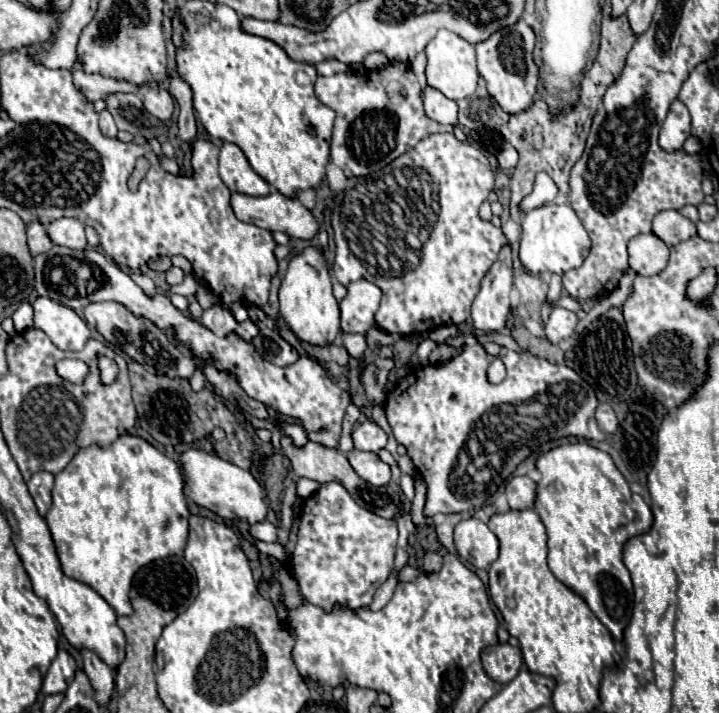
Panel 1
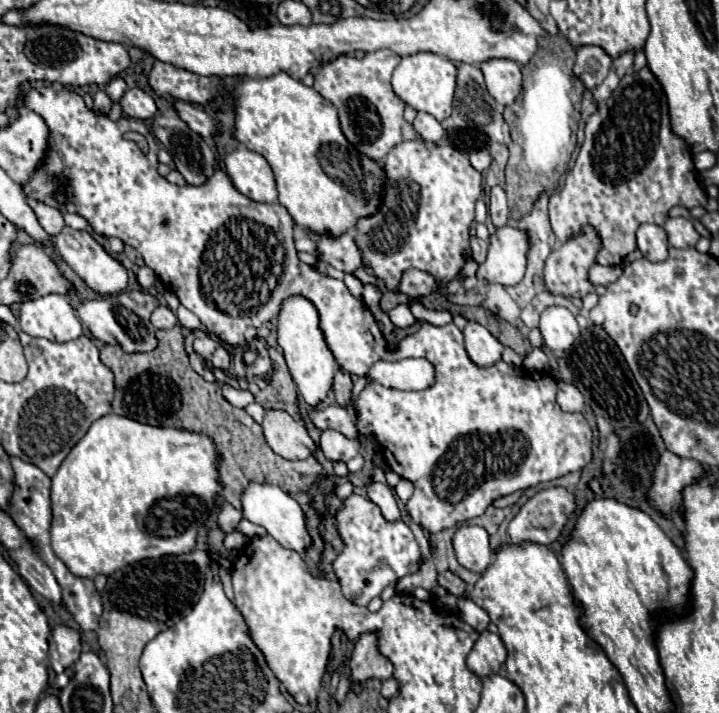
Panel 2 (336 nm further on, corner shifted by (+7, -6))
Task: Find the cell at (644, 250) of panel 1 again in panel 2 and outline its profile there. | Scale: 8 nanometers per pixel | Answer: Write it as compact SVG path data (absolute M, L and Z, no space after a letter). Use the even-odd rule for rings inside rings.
M642 224L636 232L638 248L650 262L664 262L668 256L668 236L658 224Z

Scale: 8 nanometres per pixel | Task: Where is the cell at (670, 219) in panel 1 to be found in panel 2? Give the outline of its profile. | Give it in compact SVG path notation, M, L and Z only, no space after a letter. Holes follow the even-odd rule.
M668 218L664 224L664 230L668 232L668 240L674 248L688 248L696 246L700 234L694 230L690 218Z

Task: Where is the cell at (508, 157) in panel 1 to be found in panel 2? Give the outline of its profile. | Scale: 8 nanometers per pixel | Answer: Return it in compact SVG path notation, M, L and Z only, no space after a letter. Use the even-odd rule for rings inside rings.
M482 148L478 151L473 151L469 154L469 161L478 172L484 172L488 166L490 166L490 162L492 162L492 158L490 158L490 154L488 154L488 150L486 148Z

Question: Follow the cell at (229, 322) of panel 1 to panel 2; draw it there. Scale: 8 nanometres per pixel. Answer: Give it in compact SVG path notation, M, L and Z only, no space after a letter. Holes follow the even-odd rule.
M200 336L200 338L194 340L194 352L196 352L198 356L202 356L202 358L212 356L212 352L214 352L218 346L220 346L220 342L214 340L214 338L210 338L210 336Z

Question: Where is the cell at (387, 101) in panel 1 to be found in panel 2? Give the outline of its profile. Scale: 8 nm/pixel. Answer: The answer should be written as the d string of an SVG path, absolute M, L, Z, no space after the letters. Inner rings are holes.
M376 50L368 52L362 58L354 56L338 56L336 60L324 64L314 80L314 90L328 98L340 116L340 126L344 136L352 142L356 150L370 156L376 162L400 142L418 140L420 136L412 130L412 126L404 120L404 102L394 94L390 86L392 70L398 66L400 56L392 50Z

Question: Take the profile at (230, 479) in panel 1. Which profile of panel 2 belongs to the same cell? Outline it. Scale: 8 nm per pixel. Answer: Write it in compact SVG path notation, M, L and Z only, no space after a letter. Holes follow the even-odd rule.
M250 482L242 496L242 512L244 512L246 520L250 520L258 526L264 526L268 530L268 534L272 538L276 538L288 550L304 554L304 550L308 550L312 546L312 538L306 530L306 514L302 510L302 506L290 494L280 490L278 486Z

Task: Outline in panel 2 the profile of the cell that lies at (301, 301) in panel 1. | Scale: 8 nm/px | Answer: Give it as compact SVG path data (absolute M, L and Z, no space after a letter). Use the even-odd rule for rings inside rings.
M300 296L284 300L284 306L278 316L278 346L284 352L288 370L302 400L312 408L324 402L326 396L332 392L334 374L340 370L340 366L324 342L324 334L318 326L318 314L312 302Z

